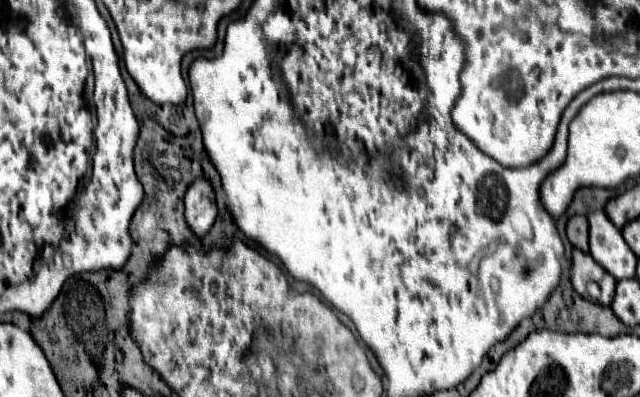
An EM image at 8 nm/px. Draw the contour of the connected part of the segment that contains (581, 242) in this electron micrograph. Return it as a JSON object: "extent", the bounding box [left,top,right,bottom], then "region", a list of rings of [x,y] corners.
{"extent":[567,215,589,253],"region":[[[575,215],[567,223],[567,239],[573,247],[581,249],[583,253],[589,253],[589,223],[587,217]]]}

